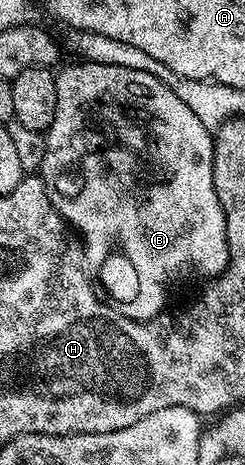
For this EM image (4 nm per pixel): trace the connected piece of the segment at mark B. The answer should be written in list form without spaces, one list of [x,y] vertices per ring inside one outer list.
[[[77,60],[74,66],[64,66],[62,65],[56,71],[55,120],[49,125],[45,134],[45,151],[39,176],[45,182],[51,204],[79,235],[83,243],[86,267],[91,271],[100,293],[124,318],[132,318],[135,322],[145,322],[149,318],[157,317],[166,309],[165,293],[168,292],[169,286],[189,277],[212,280],[225,271],[229,249],[223,208],[219,204],[219,196],[215,192],[213,179],[214,135],[207,128],[203,128],[199,116],[195,116],[195,112],[191,112],[191,108],[187,108],[187,104],[183,104],[183,100],[179,100],[179,96],[175,96],[171,88],[167,88],[167,84],[151,76],[151,72],[139,72],[135,68],[123,68],[115,64],[99,64],[84,60]]]

